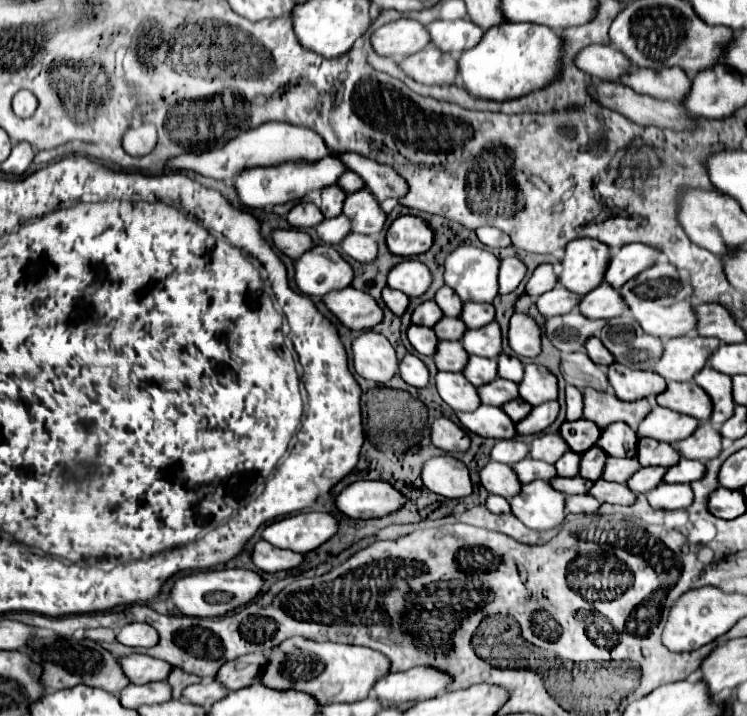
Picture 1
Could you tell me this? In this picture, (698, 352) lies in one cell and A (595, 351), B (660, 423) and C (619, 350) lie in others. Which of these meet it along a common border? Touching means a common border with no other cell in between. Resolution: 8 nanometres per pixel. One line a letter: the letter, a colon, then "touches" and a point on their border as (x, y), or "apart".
A: apart
B: apart
C: touches (661, 354)

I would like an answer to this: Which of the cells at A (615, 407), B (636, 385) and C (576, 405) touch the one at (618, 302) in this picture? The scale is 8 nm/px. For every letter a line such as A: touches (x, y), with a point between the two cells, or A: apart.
A: apart
B: apart
C: apart

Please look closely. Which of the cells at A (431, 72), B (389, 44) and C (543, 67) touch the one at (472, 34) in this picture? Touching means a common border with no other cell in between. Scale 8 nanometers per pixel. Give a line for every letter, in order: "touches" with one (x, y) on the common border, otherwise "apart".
A: touches (444, 51)
B: touches (429, 34)
C: touches (472, 47)

